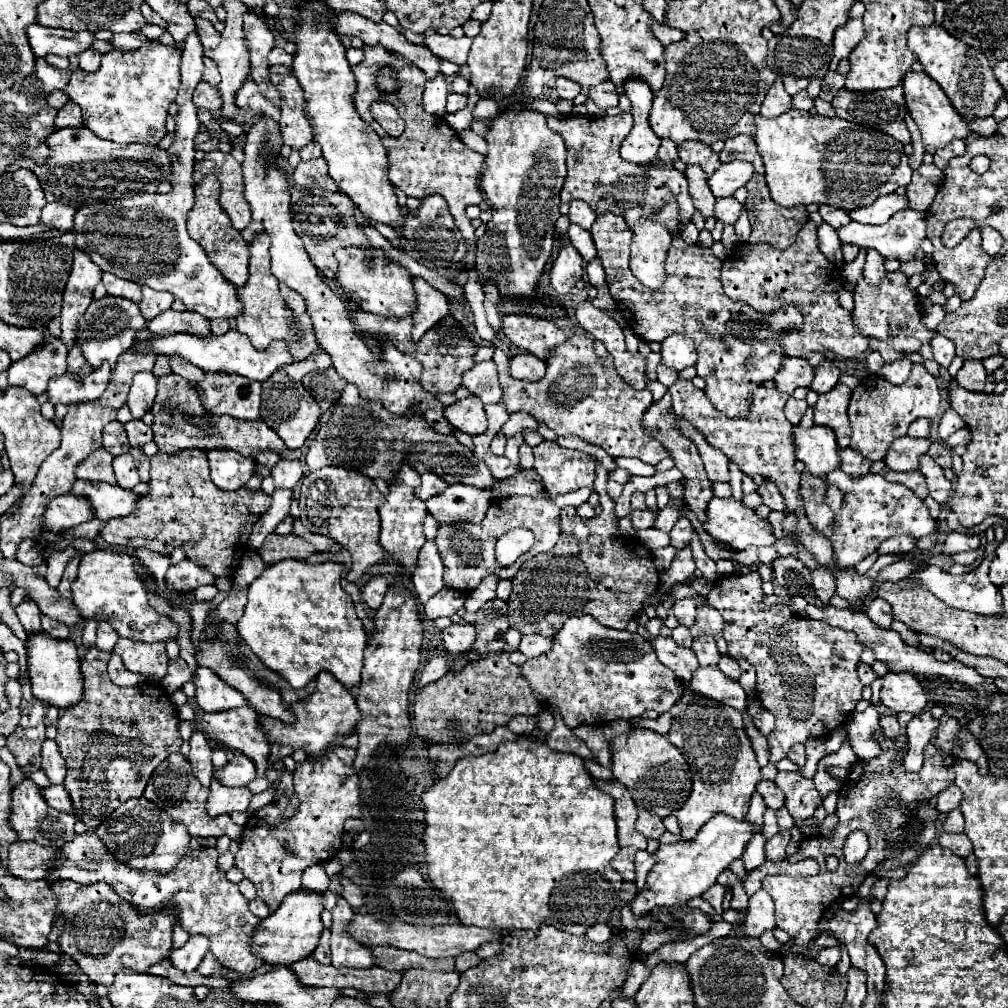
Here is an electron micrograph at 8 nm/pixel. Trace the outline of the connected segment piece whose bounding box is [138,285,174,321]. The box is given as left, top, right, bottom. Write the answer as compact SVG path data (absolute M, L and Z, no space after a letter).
M148 285L142 287L142 293L144 293L144 295L142 295L142 301L138 303L138 307L140 307L142 315L144 315L148 321L154 319L156 315L160 315L162 311L170 309L170 305L172 305L172 301L174 301L172 293L154 291L154 289L148 289Z

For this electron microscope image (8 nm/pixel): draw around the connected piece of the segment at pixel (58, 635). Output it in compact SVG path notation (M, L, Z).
M42 615L42 629L44 629L44 633L48 633L54 639L68 639L68 635L70 635L68 625L64 625L62 621L50 619L48 615Z

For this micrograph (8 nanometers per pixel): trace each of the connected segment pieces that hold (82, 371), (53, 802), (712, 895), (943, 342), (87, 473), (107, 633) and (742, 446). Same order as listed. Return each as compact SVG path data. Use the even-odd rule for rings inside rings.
M72 345L70 353L68 353L68 371L70 373L78 373L78 375L88 375L94 369L88 365L88 361L84 361L82 353L80 353L80 345Z
M50 785L44 789L46 803L58 811L72 811L72 799L68 799L68 791L62 785Z
M714 883L706 893L704 899L708 899L712 903L712 907L716 909L716 913L722 913L722 897L726 893L726 887L722 887L720 883Z
M936 335L936 337L930 341L930 345L932 345L932 351L934 351L936 363L942 365L942 367L948 367L948 365L952 363L954 355L956 355L956 347L952 345L952 341L948 341L948 339L942 337L942 335Z
M96 449L76 467L76 477L88 481L104 481L112 485L116 483L112 461L114 457L106 449Z
M100 621L98 637L96 637L96 647L110 653L114 649L116 641L118 641L118 633L112 629L112 625L108 625L108 621Z
M678 379L672 387L672 409L678 417L688 419L698 431L704 433L706 441L712 447L718 447L728 459L732 459L746 475L764 475L770 481L774 481L784 495L786 501L786 511L784 513L796 513L798 515L798 537L804 543L804 547L816 555L820 565L832 565L832 545L830 541L820 535L804 517L804 507L798 495L798 483L800 483L800 473L794 469L794 445L792 445L792 423L784 417L784 405L790 395L780 393L778 389L766 389L758 387L754 391L754 401L750 407L750 413L746 419L728 419L722 415L718 409L712 407L712 403L706 399L704 391L696 389L690 381Z

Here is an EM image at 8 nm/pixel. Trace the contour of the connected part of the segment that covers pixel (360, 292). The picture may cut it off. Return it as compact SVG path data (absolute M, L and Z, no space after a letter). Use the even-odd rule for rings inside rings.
M344 247L338 249L334 255L338 259L336 281L344 289L344 293L358 303L360 309L382 317L396 317L396 319L412 317L412 313L416 313L416 293L412 289L410 273L404 267L390 263L382 251Z

